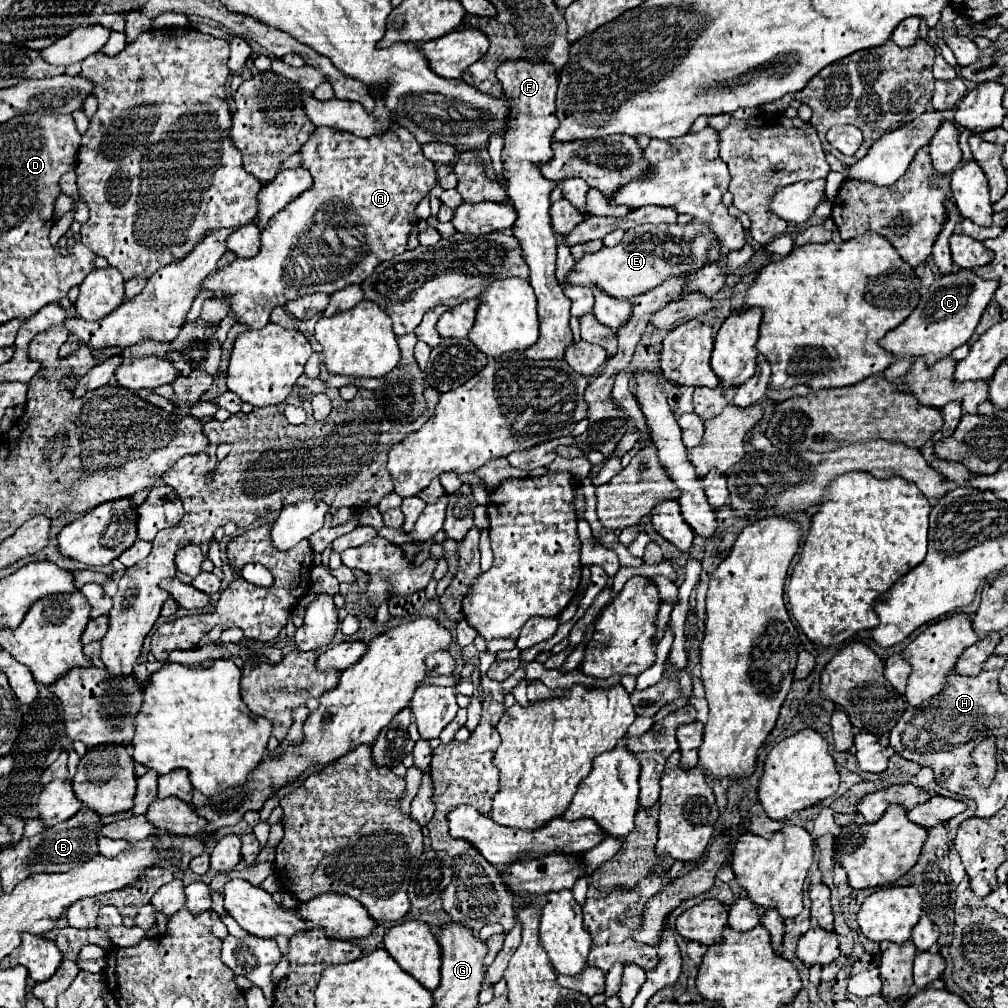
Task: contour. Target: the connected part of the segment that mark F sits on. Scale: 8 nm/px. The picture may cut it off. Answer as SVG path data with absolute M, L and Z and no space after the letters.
M506 61L498 67L496 71L498 81L502 83L504 95L512 101L510 105L510 115L508 115L508 123L506 123L506 131L504 131L504 149L502 149L502 179L508 181L508 197L510 203L516 209L518 219L514 221L514 237L518 239L520 247L522 247L522 257L530 267L530 285L538 297L538 317L540 317L540 337L538 341L526 349L526 357L528 359L562 359L564 357L564 349L572 343L572 331L568 327L568 319L570 319L570 299L564 295L562 287L556 281L556 247L558 247L558 239L550 227L550 193L556 187L554 181L548 181L542 177L540 167L544 163L548 163L554 157L552 151L552 135L558 127L558 117L554 113L556 105L556 89L558 89L558 77L554 75L554 67L550 67L548 63L526 63L526 61Z

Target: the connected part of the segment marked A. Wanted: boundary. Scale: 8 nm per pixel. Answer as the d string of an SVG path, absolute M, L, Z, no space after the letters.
M318 127L300 149L300 155L304 159L302 167L312 171L312 189L272 217L262 231L262 249L256 257L236 259L206 279L204 289L214 291L216 299L222 299L222 293L230 301L230 311L238 315L238 321L254 329L270 323L274 307L284 307L286 301L304 295L320 291L332 295L352 283L362 283L382 261L404 253L406 241L416 225L414 209L436 185L436 165L422 155L418 141L404 127L394 127L382 139L360 139L332 127Z

